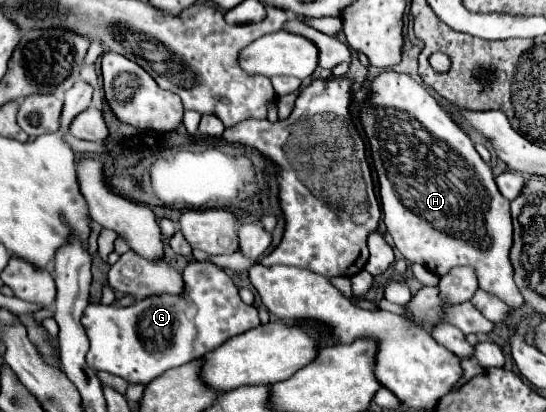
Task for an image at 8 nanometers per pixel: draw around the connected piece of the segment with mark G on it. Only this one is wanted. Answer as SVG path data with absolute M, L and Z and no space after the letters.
M191 260L183 270L183 292L179 296L173 294L147 296L131 306L89 304L81 318L81 324L89 336L87 364L93 370L105 370L115 376L127 378L131 384L149 384L169 368L187 364L191 362L191 358L201 358L203 354L219 348L225 340L259 326L257 308L245 306L243 300L241 302L235 300L241 298L237 286L233 284L231 276L225 270L215 266L211 260Z

